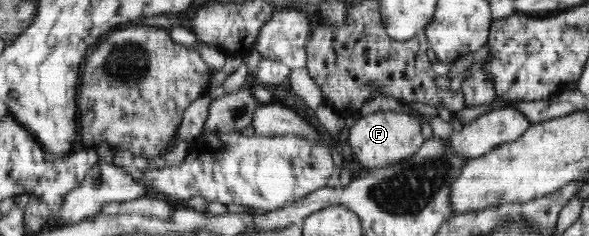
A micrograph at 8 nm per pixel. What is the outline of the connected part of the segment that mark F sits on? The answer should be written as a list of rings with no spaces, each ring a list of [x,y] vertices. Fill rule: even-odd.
[[[389,110],[361,116],[348,129],[348,144],[355,158],[366,168],[384,168],[410,158],[420,150],[424,140],[426,138],[422,136],[420,121],[413,114]]]

